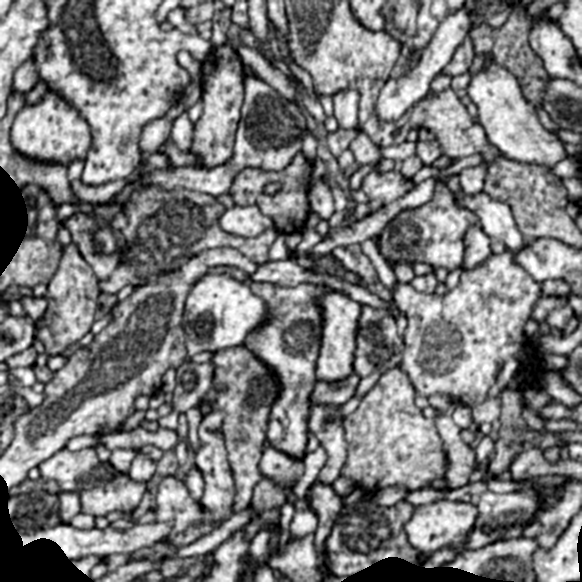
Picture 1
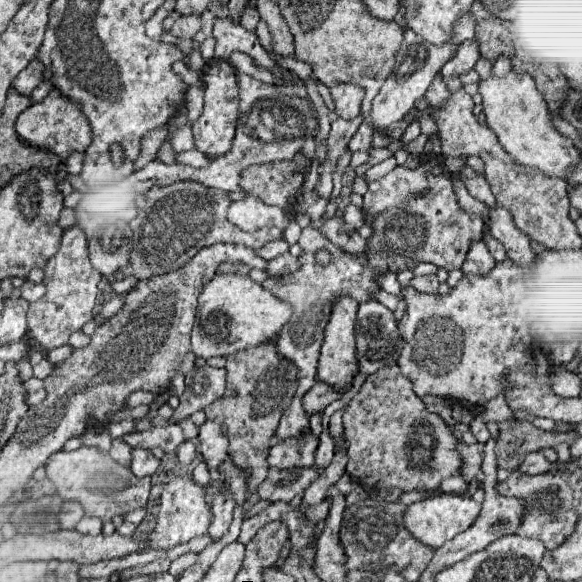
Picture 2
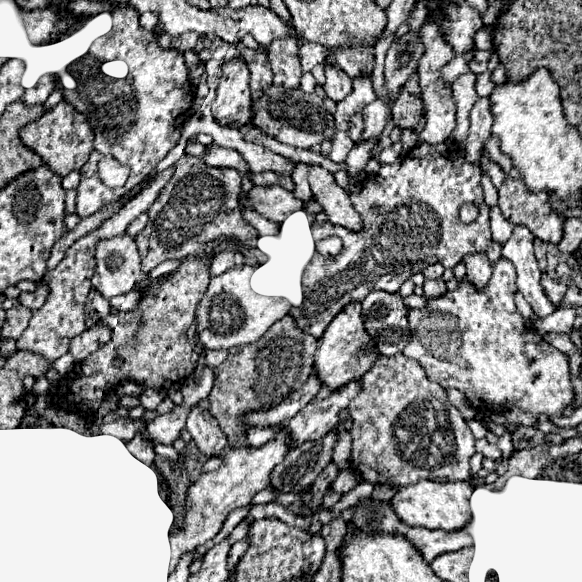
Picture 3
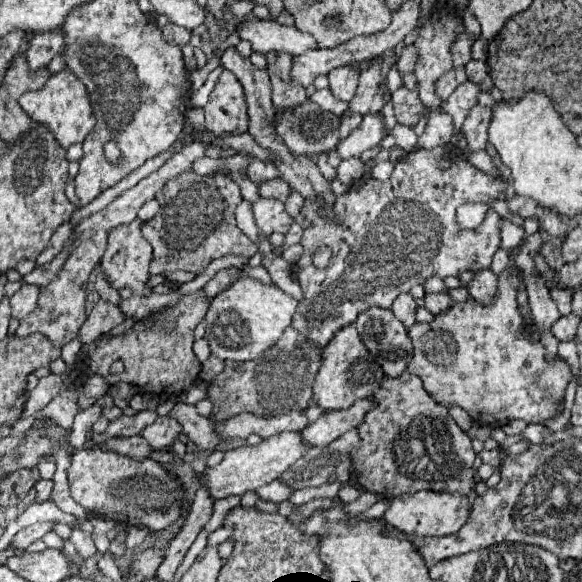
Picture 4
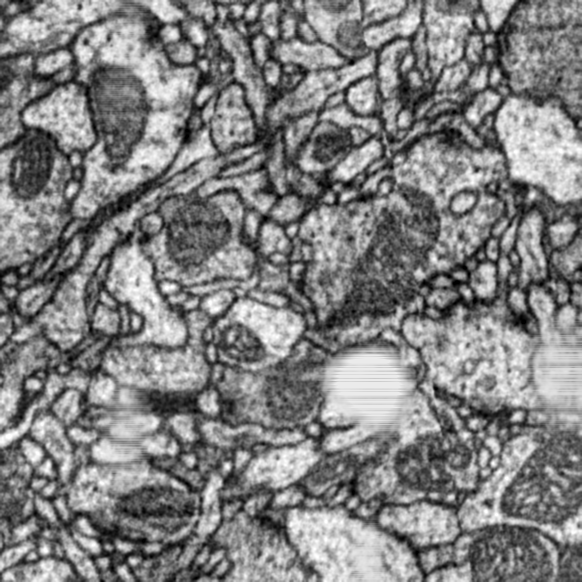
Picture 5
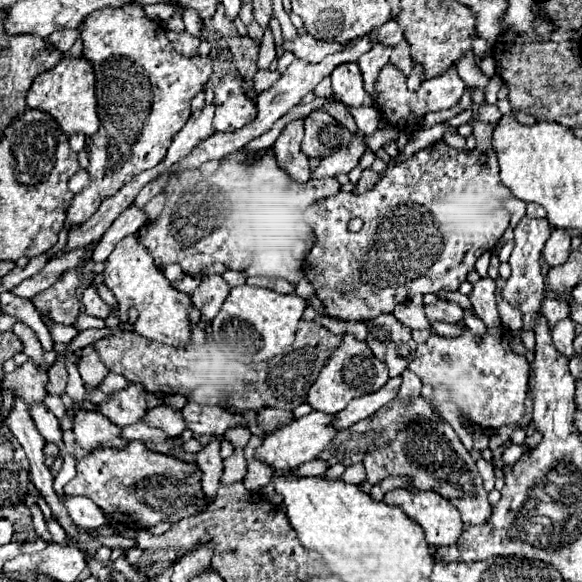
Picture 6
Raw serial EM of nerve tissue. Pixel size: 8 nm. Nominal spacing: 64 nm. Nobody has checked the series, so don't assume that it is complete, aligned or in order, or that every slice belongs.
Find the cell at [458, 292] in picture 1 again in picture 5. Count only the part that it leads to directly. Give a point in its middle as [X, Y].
[483, 353]

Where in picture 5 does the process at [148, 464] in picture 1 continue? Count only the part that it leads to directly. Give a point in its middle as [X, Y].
[103, 452]

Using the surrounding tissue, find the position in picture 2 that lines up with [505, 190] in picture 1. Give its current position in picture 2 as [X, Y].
[508, 194]

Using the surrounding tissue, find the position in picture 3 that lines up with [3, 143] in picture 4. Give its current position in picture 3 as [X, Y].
[2, 168]

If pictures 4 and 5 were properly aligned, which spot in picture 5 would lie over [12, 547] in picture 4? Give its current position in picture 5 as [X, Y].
[8, 560]

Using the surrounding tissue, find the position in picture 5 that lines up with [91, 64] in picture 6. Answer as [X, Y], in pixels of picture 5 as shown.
[89, 79]

